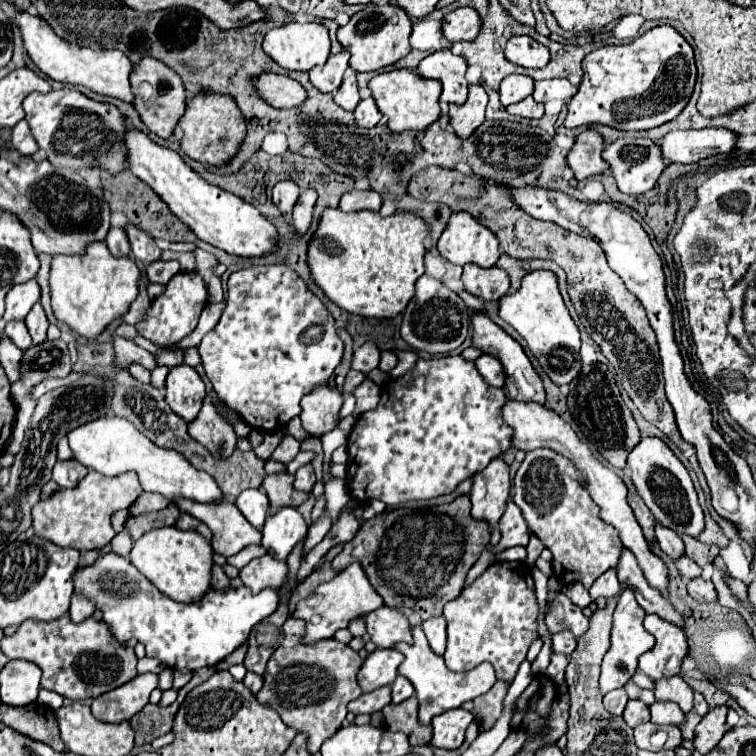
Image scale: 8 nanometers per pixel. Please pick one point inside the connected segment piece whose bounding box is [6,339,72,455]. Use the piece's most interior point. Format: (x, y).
(49, 359)

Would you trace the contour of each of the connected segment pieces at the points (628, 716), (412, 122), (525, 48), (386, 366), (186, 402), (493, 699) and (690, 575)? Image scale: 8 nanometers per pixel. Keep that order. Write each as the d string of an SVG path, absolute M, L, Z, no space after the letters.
M628 701L626 709L624 709L624 721L630 727L636 727L640 723L650 721L650 709L648 709L648 705L644 705L642 701Z
M392 69L372 77L368 87L372 91L372 97L378 109L384 115L388 115L388 127L394 133L400 133L406 129L422 131L440 117L438 97L442 91L442 83L438 79L424 79L414 69Z
M528 35L512 37L504 49L506 59L522 67L546 67L550 59L550 51L546 45Z
M382 351L382 359L380 359L378 369L390 373L396 367L396 363L398 363L398 355L394 351Z
M188 365L172 367L166 377L166 403L184 421L196 419L202 401L206 397L206 385L198 371Z
M498 679L486 695L480 695L474 699L476 725L478 725L480 733L490 731L494 727L494 723L500 719L500 715L504 711L504 697L508 693L508 687L510 687L510 683L504 683L502 679Z
M686 555L676 561L676 567L678 567L678 571L680 571L680 575L684 579L694 579L694 577L700 577L702 575L702 569L692 559L688 559Z

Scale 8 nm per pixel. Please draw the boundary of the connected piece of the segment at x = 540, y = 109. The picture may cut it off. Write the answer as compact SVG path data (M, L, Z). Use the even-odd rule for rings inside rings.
M532 95L526 97L526 99L520 101L520 103L514 103L512 107L506 107L506 109L508 109L508 113L512 113L512 115L520 115L520 117L528 117L528 119L540 119L540 117L544 115L544 105L542 105L542 103L536 103L536 101L532 99Z

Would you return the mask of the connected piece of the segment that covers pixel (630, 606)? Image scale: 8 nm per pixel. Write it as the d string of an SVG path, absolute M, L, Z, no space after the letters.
M624 589L618 599L616 611L614 611L612 645L602 661L602 675L600 675L600 691L602 693L608 693L612 689L622 687L634 675L634 671L638 667L638 657L654 647L656 639L642 625L644 617L646 617L646 611L636 603L636 595L632 595L632 591L628 591L628 589Z

